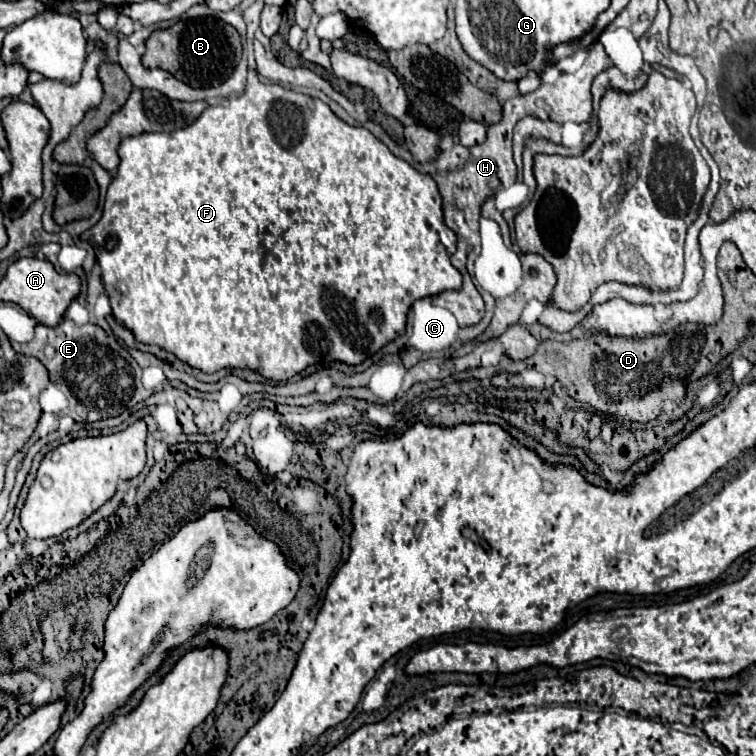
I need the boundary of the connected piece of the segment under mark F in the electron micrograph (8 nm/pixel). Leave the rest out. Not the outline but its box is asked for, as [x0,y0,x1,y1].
[82,84,462,382]

